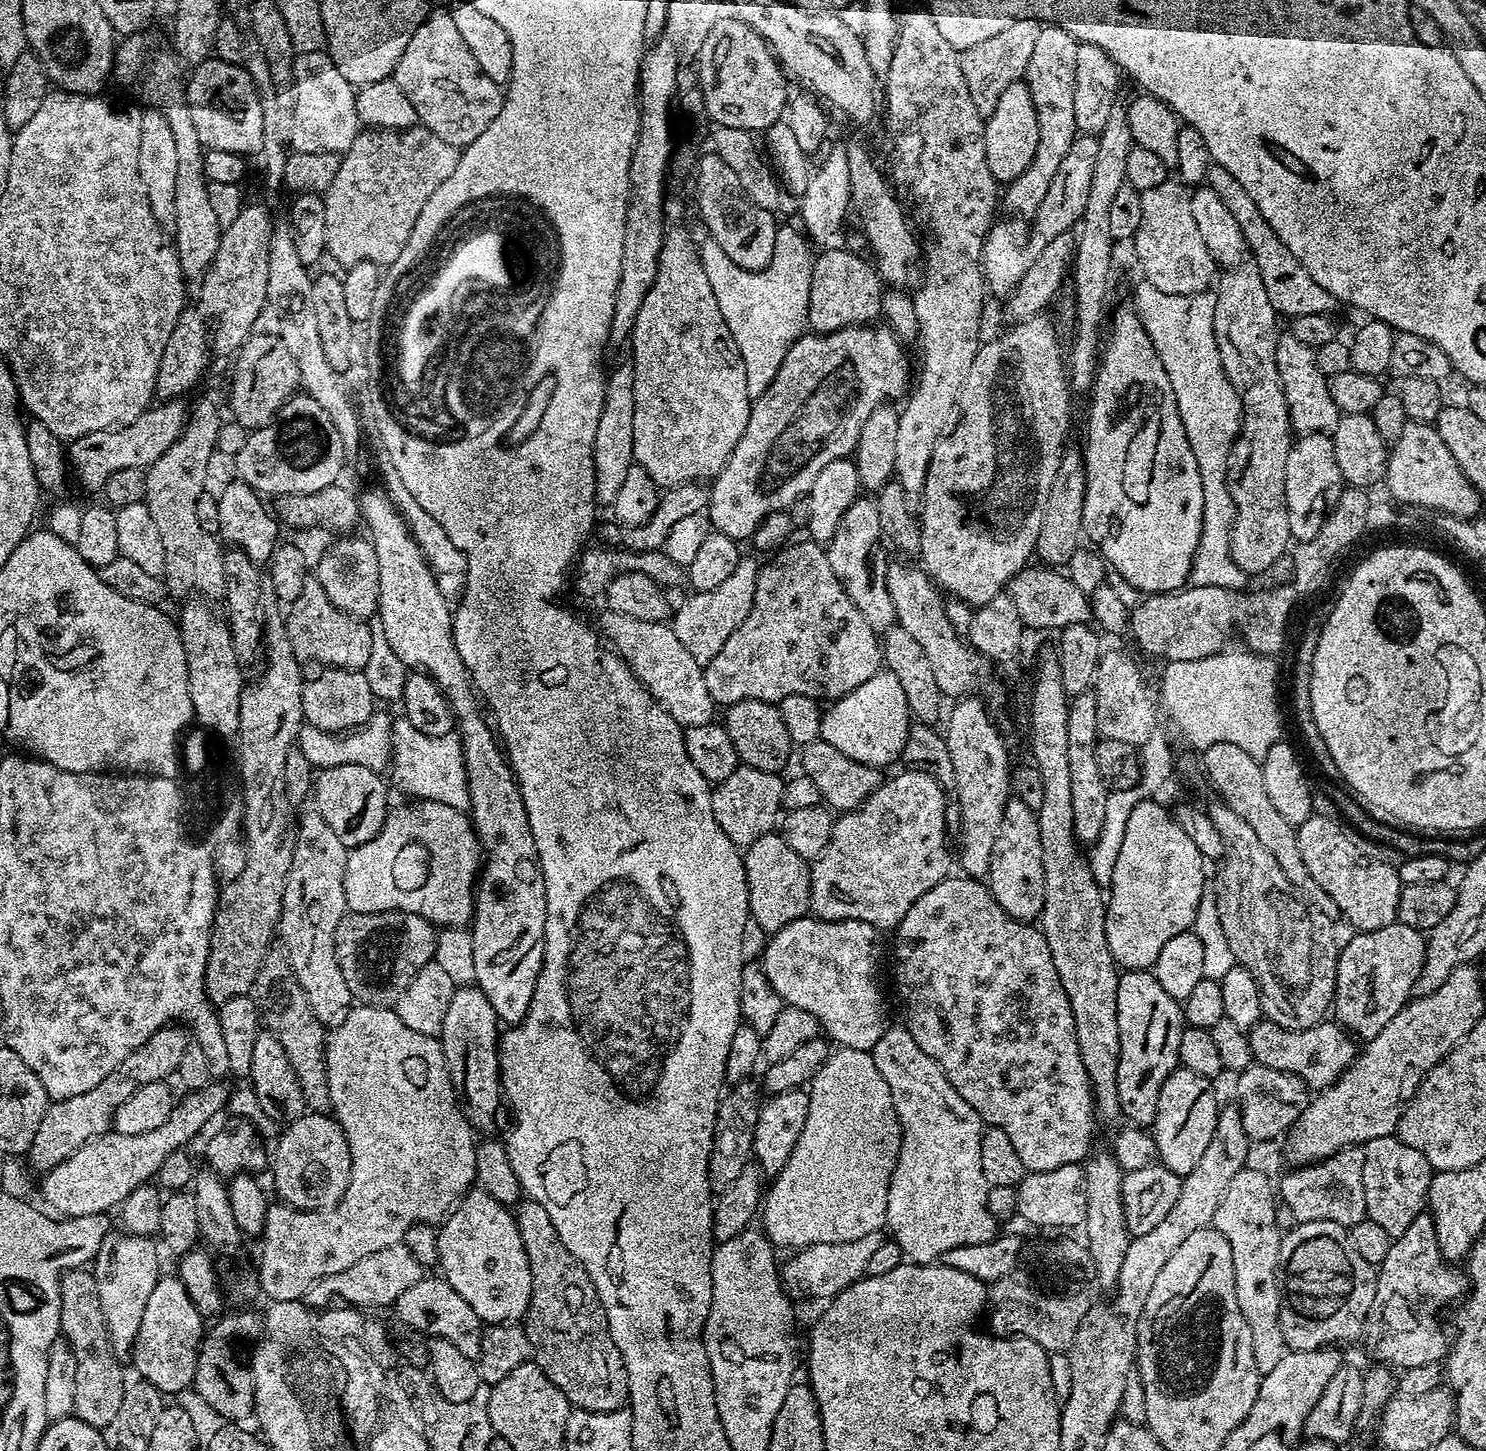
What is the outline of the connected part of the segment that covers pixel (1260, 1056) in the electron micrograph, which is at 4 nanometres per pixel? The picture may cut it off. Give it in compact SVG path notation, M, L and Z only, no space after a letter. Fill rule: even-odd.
M1261 1018L1254 1027L1247 1029L1253 1061L1262 1066L1270 1066L1270 1070L1282 1070L1294 1074L1298 1078L1302 1078L1309 1089L1329 1088L1351 1066L1352 1059L1356 1057L1358 1051L1358 1044L1349 1033L1340 1027L1339 1023L1328 1023L1321 1022L1306 1030L1290 1030L1278 1026L1273 1020Z

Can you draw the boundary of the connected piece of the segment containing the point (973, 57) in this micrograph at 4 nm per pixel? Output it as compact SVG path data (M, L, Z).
M1016 17L985 41L976 42L973 46L959 51L962 76L966 81L966 86L969 87L970 98L973 99L974 106L978 107L981 115L987 116L992 113L1003 90L1010 86L1011 82L1023 79L1042 27L1039 20Z

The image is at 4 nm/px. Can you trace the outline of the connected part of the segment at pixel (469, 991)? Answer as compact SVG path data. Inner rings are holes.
M463 986L457 987L456 992L450 998L450 1006L446 1006L446 1018L442 1020L442 1030L438 1037L442 1050L444 1051L444 1057L446 1058L446 1066L448 1067L448 1073L452 1079L453 1086L456 1087L457 1097L462 1101L464 1115L468 1118L468 1123L475 1126L480 1120L489 1120L492 1125L495 1125L498 1120L498 1114L500 1104L502 1108L502 1085L500 1082L500 1050L502 1047L502 1024L501 1021L496 1018L496 1011L494 1006L490 1006L490 998L486 998L486 994L480 988L475 986L469 986L469 988L463 988Z

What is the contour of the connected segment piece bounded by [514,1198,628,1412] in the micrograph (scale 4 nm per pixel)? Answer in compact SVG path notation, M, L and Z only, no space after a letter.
M524 1198L514 1208L516 1225L522 1238L522 1246L530 1262L530 1306L526 1310L522 1327L526 1330L526 1338L530 1338L532 1360L566 1394L569 1405L573 1409L581 1408L587 1412L619 1412L628 1404L628 1375L620 1357L618 1346L614 1346L614 1338L610 1338L610 1330L606 1322L606 1314L598 1294L594 1290L594 1282L590 1274L566 1250L562 1238L558 1238L558 1230L554 1230L554 1222L550 1222L550 1214L542 1210L537 1200Z

